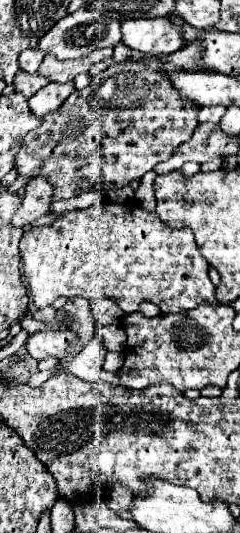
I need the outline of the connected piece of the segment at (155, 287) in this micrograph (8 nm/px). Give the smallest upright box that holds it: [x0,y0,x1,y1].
[20,201,216,315]

